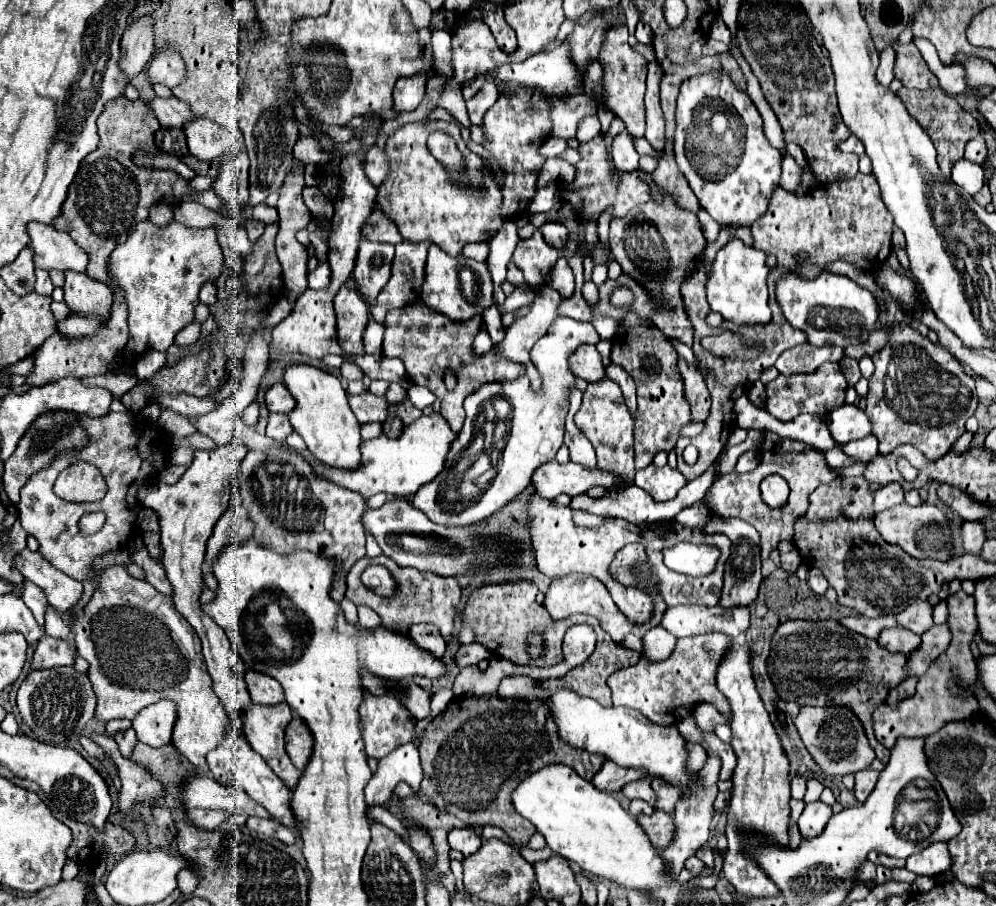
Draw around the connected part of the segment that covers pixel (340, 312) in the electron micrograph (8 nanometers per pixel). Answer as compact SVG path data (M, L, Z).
M348 284L340 288L336 300L334 300L334 310L336 310L336 338L342 346L344 352L348 354L364 354L362 348L362 332L368 322L368 304L364 304L364 298Z

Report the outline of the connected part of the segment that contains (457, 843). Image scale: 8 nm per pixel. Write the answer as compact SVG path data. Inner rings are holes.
M452 828L448 834L448 844L452 850L458 850L464 856L470 856L480 848L482 838L470 828Z

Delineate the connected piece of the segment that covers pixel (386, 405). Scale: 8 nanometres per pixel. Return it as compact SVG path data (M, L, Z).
M364 392L358 396L350 396L348 404L360 424L368 424L368 422L382 424L388 418L390 406L400 406L402 402L388 402L382 396L374 396L370 392Z

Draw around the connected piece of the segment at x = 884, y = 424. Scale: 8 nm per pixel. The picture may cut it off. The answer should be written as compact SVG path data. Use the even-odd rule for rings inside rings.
M896 326L892 330L892 336L886 348L880 350L872 360L874 360L876 372L870 378L866 414L872 422L872 434L878 438L878 452L882 456L888 456L892 454L896 446L912 444L928 460L942 458L952 448L956 438L964 434L964 424L976 410L978 396L974 392L974 380L970 378L970 374L960 366L960 362L950 352L946 352L938 344L932 344L928 338L920 336L910 326L906 328Z

